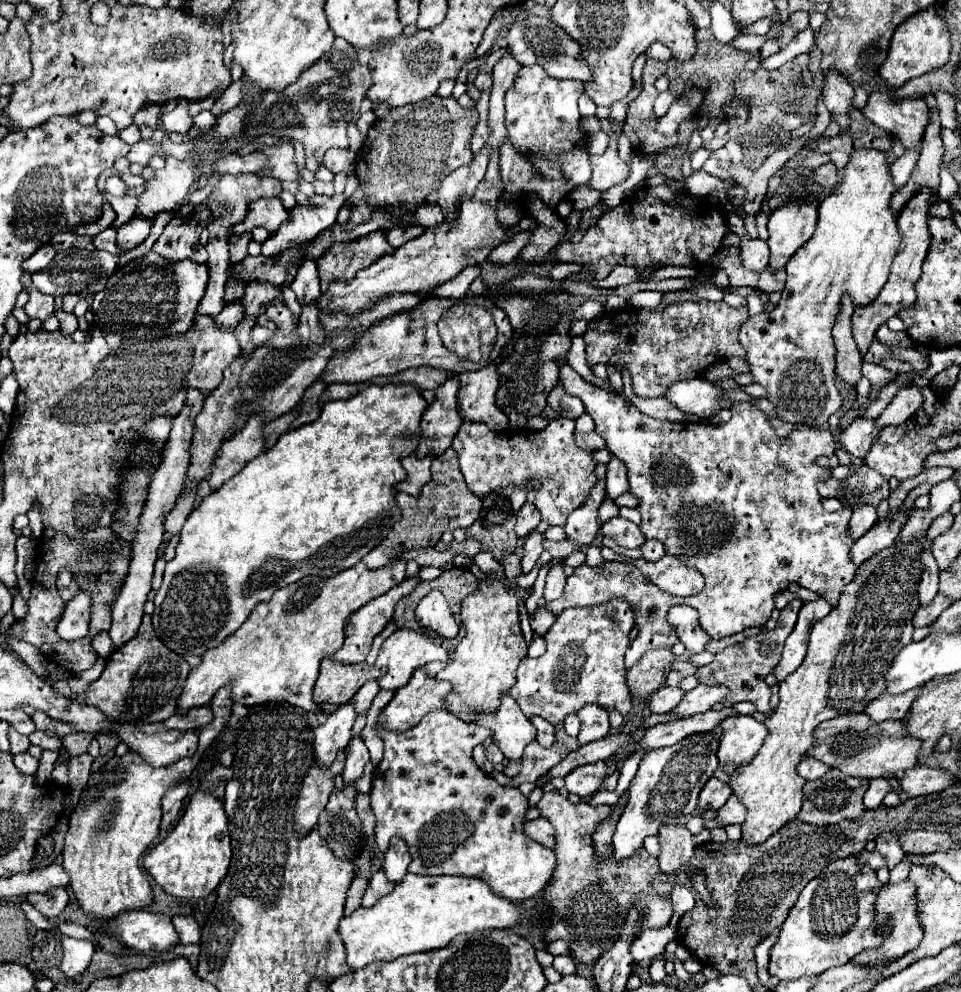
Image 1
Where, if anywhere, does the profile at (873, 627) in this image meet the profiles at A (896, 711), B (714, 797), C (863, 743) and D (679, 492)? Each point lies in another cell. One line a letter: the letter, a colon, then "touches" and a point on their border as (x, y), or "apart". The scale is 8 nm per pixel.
A: touches (872, 700)
B: touches (730, 787)
C: touches (826, 720)
D: touches (845, 585)

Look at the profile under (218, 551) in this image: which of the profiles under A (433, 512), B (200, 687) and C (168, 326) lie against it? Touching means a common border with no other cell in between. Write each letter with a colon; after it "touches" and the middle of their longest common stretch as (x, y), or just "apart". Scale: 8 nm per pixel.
A: touches (391, 527)
B: touches (274, 592)
C: apart

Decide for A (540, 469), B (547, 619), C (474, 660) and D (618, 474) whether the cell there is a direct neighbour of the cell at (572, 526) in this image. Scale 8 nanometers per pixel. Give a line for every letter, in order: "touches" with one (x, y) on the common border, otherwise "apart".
A: touches (581, 503)
B: apart
C: apart
D: touches (605, 487)

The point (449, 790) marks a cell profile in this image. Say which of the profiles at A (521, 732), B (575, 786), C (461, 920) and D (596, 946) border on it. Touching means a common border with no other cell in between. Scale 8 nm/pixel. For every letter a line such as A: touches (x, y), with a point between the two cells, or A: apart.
A: touches (483, 726)
B: apart
C: touches (467, 876)
D: touches (554, 869)

